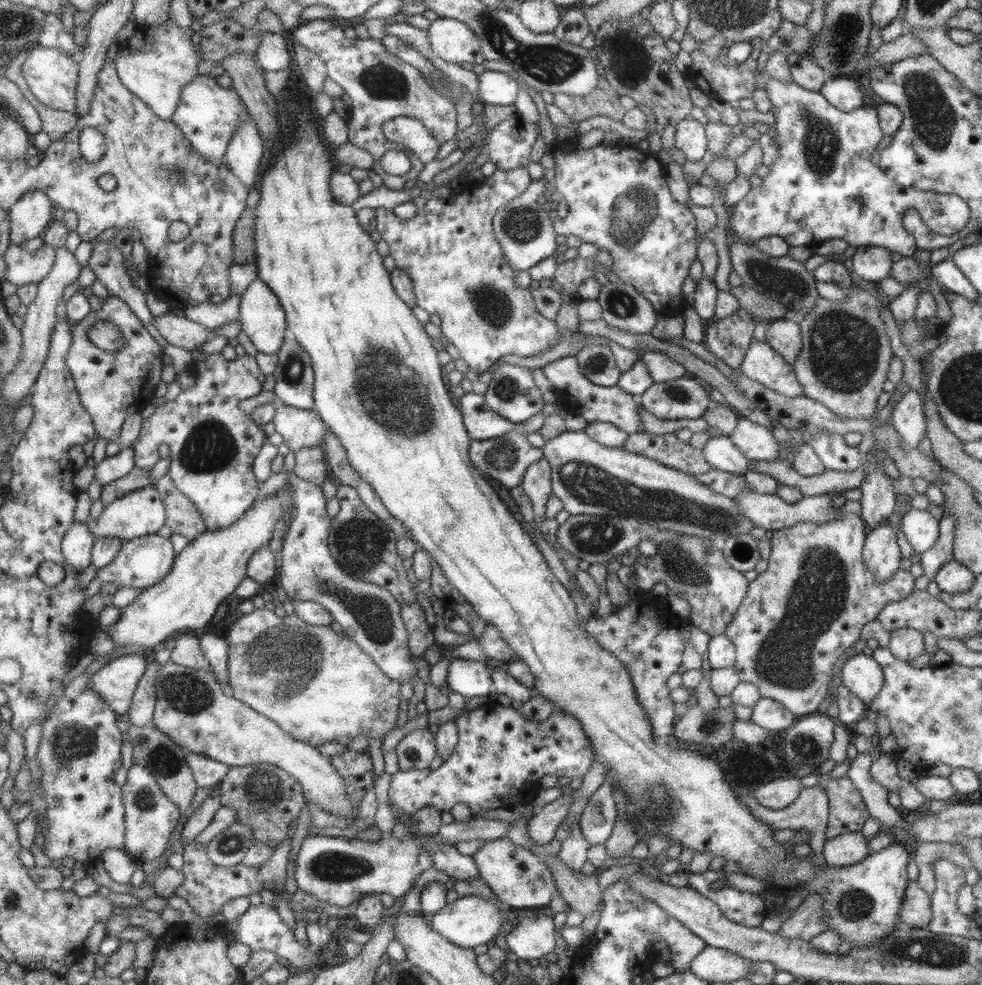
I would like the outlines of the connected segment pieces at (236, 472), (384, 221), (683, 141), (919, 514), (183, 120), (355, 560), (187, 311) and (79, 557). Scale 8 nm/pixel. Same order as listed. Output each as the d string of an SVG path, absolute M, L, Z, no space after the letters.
M219 353L211 354L199 362L191 361L186 372L195 377L193 386L180 390L173 400L157 407L142 421L137 439L131 445L134 452L134 466L151 467L157 455L157 446L167 444L170 481L200 512L206 530L214 531L233 524L257 498L259 483L253 476L251 465L265 434L238 406L241 400L255 396L261 391L264 375L256 366L254 358L247 354L236 356L235 360L225 360Z
M524 167L509 170L496 168L480 183L465 182L460 192L450 193L439 214L430 213L422 207L417 209L413 218L403 220L396 218L392 209L374 210L375 231L389 246L388 255L393 258L396 268L407 273L407 278L411 280L416 306L429 315L435 314L439 317L441 333L447 342L459 351L459 358L466 363L470 371L477 375L486 371L504 355L535 356L551 350L552 346L559 342L558 326L537 312L529 290L515 284L515 270L504 258L492 230L492 218L497 209L519 196L530 182Z
M691 117L681 119L676 124L674 146L683 152L686 160L693 164L705 154L707 139L704 125Z
M909 508L900 523L901 530L915 553L929 550L938 539L938 521L926 510Z
M197 74L189 84L181 87L179 104L170 120L208 163L223 163L229 137L246 114L244 104L232 87L225 89L215 83L215 77Z
M347 485L336 487L334 496L339 503L339 511L330 520L326 538L329 556L345 571L361 580L384 588L400 604L400 617L408 632L408 647L414 659L423 658L423 652L435 643L432 626L425 622L425 614L411 590L412 584L405 577L406 569L401 563L402 558L396 551L396 542L403 534L397 534L367 509L358 498L354 488Z
M229 296L219 304L197 304L195 306L184 306L183 312L187 320L191 320L208 330L219 328L229 324L232 320L239 318L240 296Z
M73 522L65 531L60 542L60 549L65 562L78 572L87 568L90 564L94 539L87 522Z

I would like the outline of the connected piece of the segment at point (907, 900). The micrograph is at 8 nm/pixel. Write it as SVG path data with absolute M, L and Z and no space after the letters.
M915 881L905 885L903 900L898 908L898 920L909 927L925 928L931 918L930 899Z

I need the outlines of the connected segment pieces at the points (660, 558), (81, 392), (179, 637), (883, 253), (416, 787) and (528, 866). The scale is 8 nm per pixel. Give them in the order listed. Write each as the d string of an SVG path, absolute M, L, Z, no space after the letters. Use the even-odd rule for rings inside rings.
M681 534L670 543L657 544L655 553L652 556L645 557L635 553L633 565L635 572L632 578L638 589L650 591L657 582L663 582L668 588L667 590L670 590L675 596L683 598L689 604L690 611L688 617L692 625L706 632L710 637L723 634L723 631L731 622L738 604L746 595L747 585L750 583L743 577L742 572L731 568L727 564L720 549L714 547L710 540L691 535Z
M108 295L101 309L73 323L70 329L72 336L66 366L74 380L74 387L87 414L92 418L95 438L107 442L116 442L120 426L127 415L139 413L147 404L152 404L152 394L159 384L162 373L162 347L143 329L142 322L117 296ZM97 320L113 322L125 338L125 344L117 352L104 352L87 339L85 332Z
M176 634L174 638L174 647L170 652L169 660L173 664L178 664L187 668L203 669L209 671L214 676L214 672L210 670L210 664L202 655L199 639L196 635Z
M857 246L847 264L850 272L857 274L863 281L877 284L889 274L891 253L887 248Z
M481 706L470 710L469 713L460 714L455 724L457 724L458 740L451 756L435 771L412 769L391 774L387 798L389 802L396 804L410 815L424 806L434 806L441 812L449 811L458 802L466 804L473 816L479 811L495 810L495 808L520 808L531 805L540 789L539 779L542 776L555 775L571 779L583 777L593 762L592 750L587 746L581 724L573 720L573 715L559 712L557 708L552 710L546 720L533 722L533 720L525 720L523 715L509 706L495 706L491 710L487 706Z
M507 838L485 841L472 855L480 879L493 891L500 902L511 909L530 909L542 912L543 906L555 898L554 878L545 863L521 846L515 846Z

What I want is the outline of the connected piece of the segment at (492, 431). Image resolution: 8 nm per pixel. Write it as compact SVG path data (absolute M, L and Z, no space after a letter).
M471 391L459 397L459 412L471 440L489 440L516 429L515 423L505 420L487 406L483 395Z

